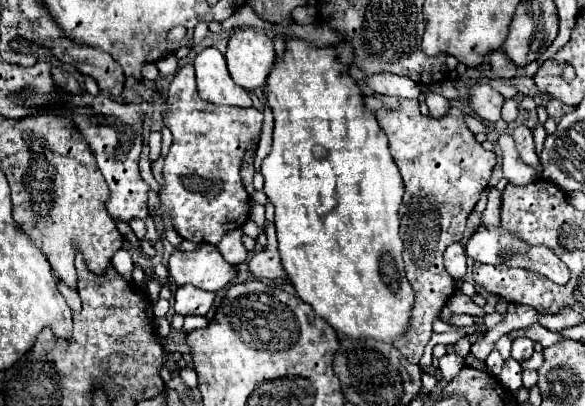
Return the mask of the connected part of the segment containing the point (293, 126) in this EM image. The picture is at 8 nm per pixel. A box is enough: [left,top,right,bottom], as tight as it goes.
[262,38,414,344]

